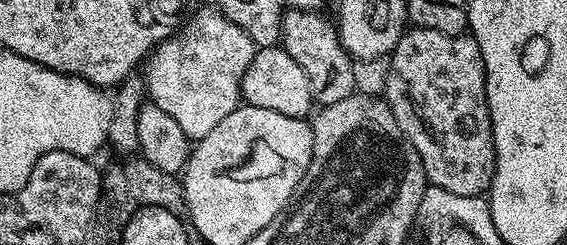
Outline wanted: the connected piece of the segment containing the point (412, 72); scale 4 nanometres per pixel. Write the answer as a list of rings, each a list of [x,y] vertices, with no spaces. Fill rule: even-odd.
[[[410,26],[395,45],[393,52],[388,56],[388,63],[389,76],[385,79],[383,98],[388,103],[391,113],[395,113],[395,121],[399,121],[399,125],[405,130],[405,134],[409,136],[409,140],[414,147],[417,148],[419,157],[423,161],[426,180],[434,187],[447,189],[447,193],[463,193],[463,197],[484,196],[488,192],[489,186],[493,184],[493,170],[497,164],[497,154],[493,148],[493,126],[491,125],[491,113],[487,105],[487,93],[485,92],[483,53],[479,53],[479,45],[474,41],[473,36],[468,33],[464,35],[444,35],[443,33],[435,33],[435,29]]]

